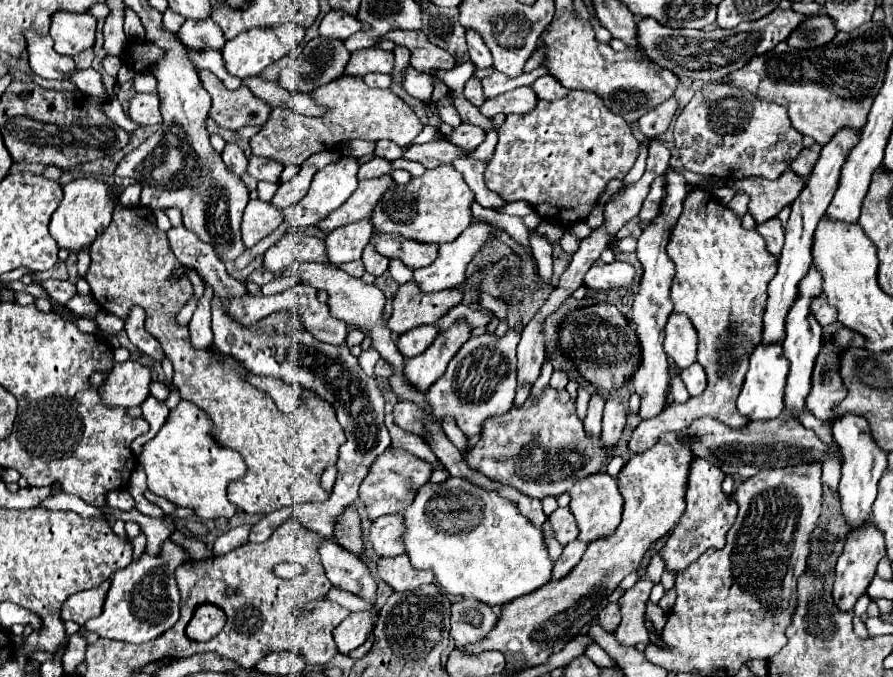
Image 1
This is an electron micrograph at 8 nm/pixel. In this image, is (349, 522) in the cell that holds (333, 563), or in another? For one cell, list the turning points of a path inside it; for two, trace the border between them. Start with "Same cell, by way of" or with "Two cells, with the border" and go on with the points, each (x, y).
Two cells, with the border (333, 539), (338, 544), (340, 544), (340, 546), (343, 549), (345, 549), (345, 551), (350, 551), (352, 552), (352, 554), (362, 557)

